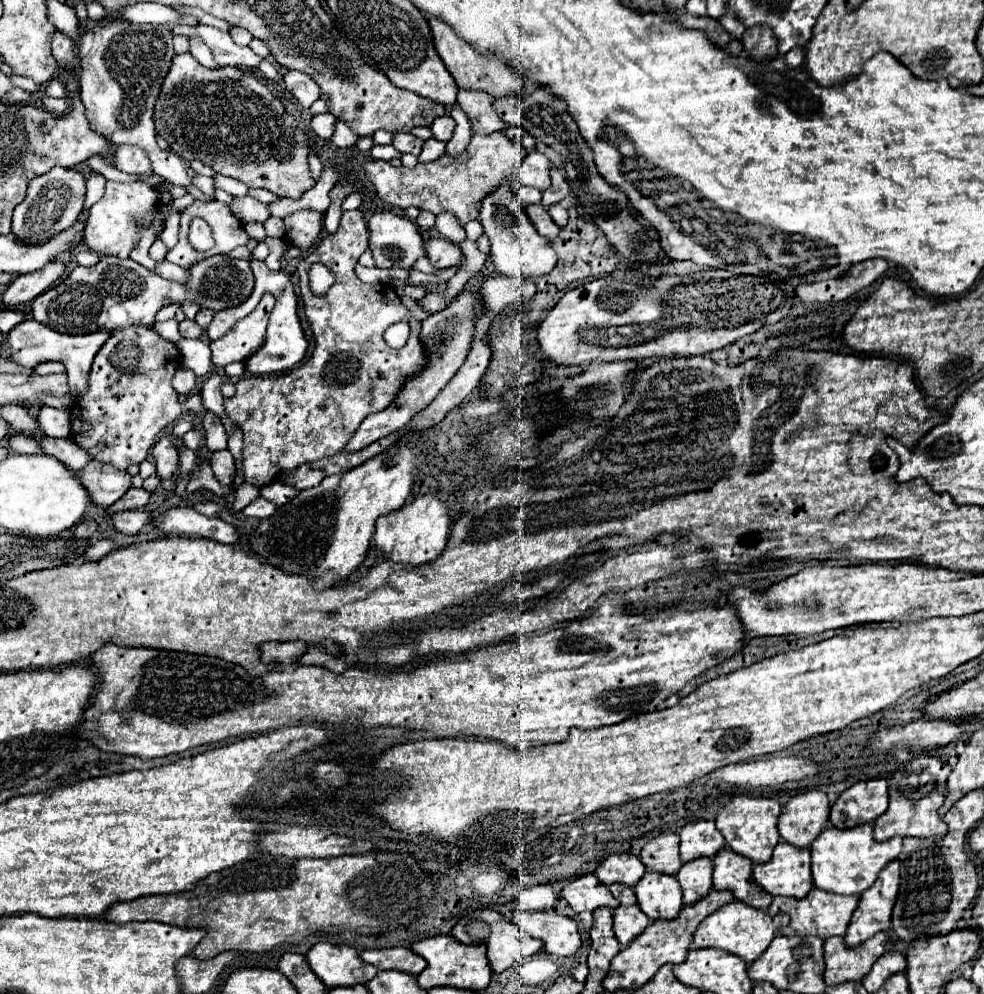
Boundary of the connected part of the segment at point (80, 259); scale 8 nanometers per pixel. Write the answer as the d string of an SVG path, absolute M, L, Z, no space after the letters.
M81 249L81 251L77 251L77 255L75 255L75 261L77 261L77 265L93 267L93 265L97 265L97 261L99 261L99 255L97 255L95 251L89 251L89 249Z

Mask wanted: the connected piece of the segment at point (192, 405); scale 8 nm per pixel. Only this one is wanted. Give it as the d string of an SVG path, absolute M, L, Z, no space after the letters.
M125 327L125 329L121 329L121 331L111 331L109 339L103 343L103 347L99 349L99 353L95 355L95 361L93 361L93 367L91 367L91 373L89 373L89 391L87 391L85 395L77 397L77 399L75 399L75 405L73 405L73 409L71 409L71 439L73 439L79 447L83 447L93 459L99 459L99 461L103 461L103 463L113 463L117 469L127 469L127 467L133 465L133 463L141 463L141 461L147 457L151 445L157 441L159 433L161 433L169 423L173 423L181 413L188 410L198 413L202 410L202 417L204 416L204 408L199 395L190 396L185 402L179 403L179 395L177 395L177 391L173 389L173 385L171 385L171 379L173 379L175 371L179 369L179 363L177 363L177 361L179 361L179 351L177 351L177 347L175 347L171 341L163 339L161 335L157 335L157 333L153 331L153 327Z

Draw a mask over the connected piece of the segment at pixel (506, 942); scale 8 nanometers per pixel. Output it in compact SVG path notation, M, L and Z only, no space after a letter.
M477 909L471 917L459 921L451 935L455 939L459 939L461 943L467 943L469 935L465 933L465 925L471 921L471 919L479 919L483 923L487 923L491 927L491 935L489 939L485 941L487 945L487 959L489 959L489 965L493 971L501 973L505 971L507 967L511 967L513 963L519 963L535 953L541 951L543 943L529 937L525 931L521 931L517 925L513 925L511 921L507 921L501 913L497 911L489 911L489 909Z

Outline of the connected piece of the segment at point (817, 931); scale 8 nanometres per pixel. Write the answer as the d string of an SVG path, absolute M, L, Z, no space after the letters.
M811 889L809 895L805 899L793 899L793 897L783 897L779 899L779 909L781 913L789 913L791 917L791 931L793 935L799 935L799 937L821 937L821 939L827 939L827 937L843 937L845 931L847 931L847 925L849 925L849 919L859 903L860 895L837 895L834 893L827 893L827 891L821 891L821 889Z

